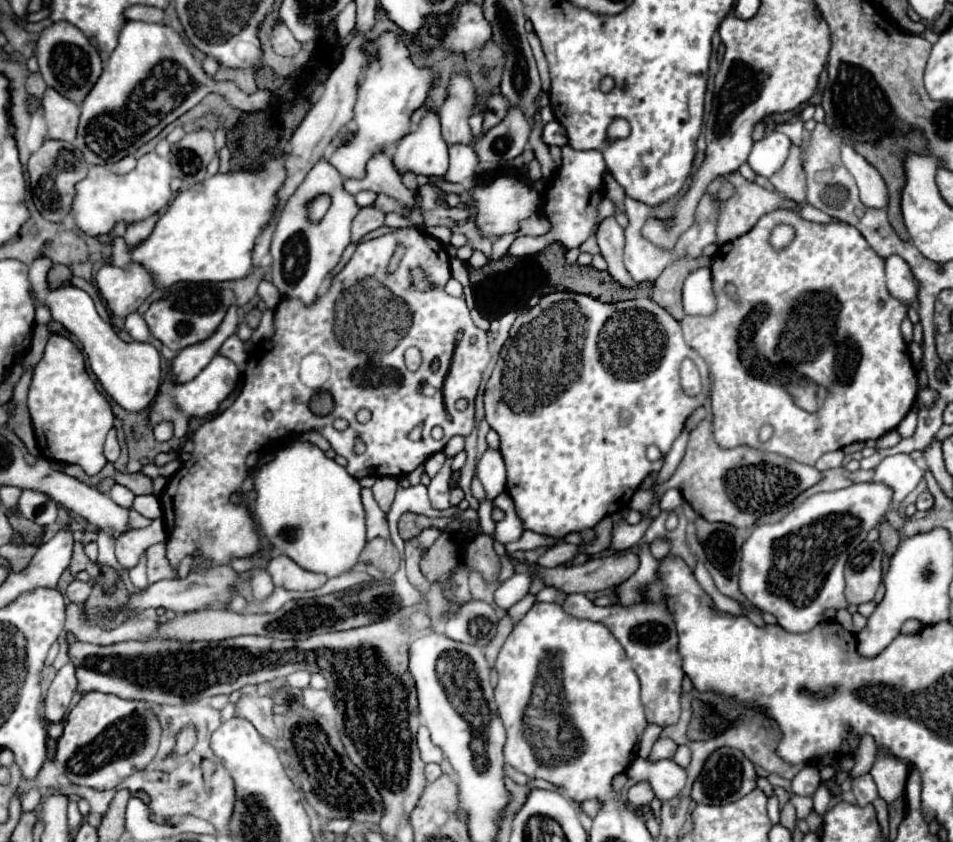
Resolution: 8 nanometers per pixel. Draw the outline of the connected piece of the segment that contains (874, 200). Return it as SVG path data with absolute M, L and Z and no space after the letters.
M841 144L841 160L859 186L861 202L869 208L887 208L887 186L881 174L849 144Z

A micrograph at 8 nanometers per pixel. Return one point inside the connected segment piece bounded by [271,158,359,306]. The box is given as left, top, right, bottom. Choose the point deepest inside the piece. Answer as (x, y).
(303, 253)

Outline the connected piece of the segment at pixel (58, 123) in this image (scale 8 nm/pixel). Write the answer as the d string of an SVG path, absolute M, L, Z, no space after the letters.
M47 88L43 94L43 112L49 128L49 138L73 142L79 122L79 106L63 98L57 90Z

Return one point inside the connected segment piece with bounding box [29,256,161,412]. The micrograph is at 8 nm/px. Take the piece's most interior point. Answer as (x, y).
(130, 373)

